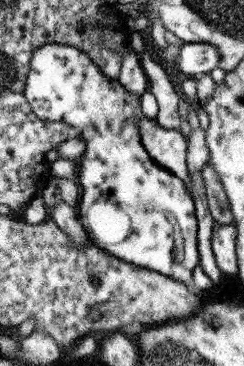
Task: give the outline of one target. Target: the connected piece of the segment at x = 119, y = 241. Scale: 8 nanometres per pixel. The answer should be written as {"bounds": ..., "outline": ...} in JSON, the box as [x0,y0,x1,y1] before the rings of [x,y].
{"bounds":[24,43,199,284],"outline":[[[60,43],[39,46],[33,52],[24,95],[39,119],[49,125],[64,122],[85,143],[85,151],[77,159],[76,182],[80,189],[77,214],[88,238],[127,264],[159,272],[184,284],[189,282],[193,269],[199,265],[194,198],[179,176],[157,163],[145,150],[138,127],[139,119],[145,117],[141,97],[122,87],[118,79],[105,77],[83,50]]]}

